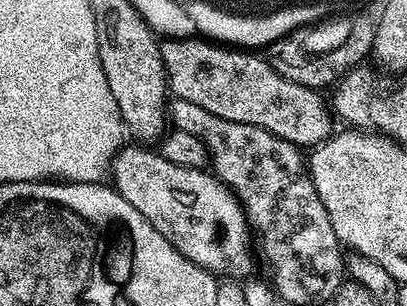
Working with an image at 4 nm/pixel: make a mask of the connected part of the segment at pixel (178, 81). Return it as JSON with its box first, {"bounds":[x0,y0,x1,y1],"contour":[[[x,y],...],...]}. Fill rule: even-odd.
{"bounds":[160,37,335,149],"contour":[[[204,37],[162,38],[160,44],[165,82],[168,90],[176,98],[191,101],[191,105],[199,105],[207,109],[207,113],[215,113],[215,117],[223,117],[223,121],[239,121],[239,125],[255,125],[259,129],[270,131],[271,134],[302,149],[318,147],[334,134],[335,119],[326,100],[325,103],[321,100],[322,92],[313,91],[310,87],[303,85],[295,85],[295,81],[287,81],[285,77],[279,77],[279,73],[275,73],[275,69],[271,69],[271,65],[260,54],[252,50],[224,46]]]}

